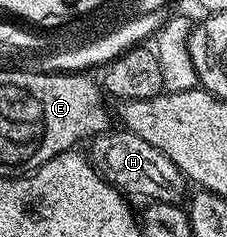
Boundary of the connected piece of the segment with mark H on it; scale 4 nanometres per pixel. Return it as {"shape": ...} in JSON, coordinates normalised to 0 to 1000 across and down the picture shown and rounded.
{"shape":[[[493,540],[471,561],[396,586],[396,616],[392,662],[405,700],[449,734],[458,759],[485,768],[511,802],[546,823],[599,819],[604,831],[630,835],[626,844],[670,852],[789,861],[811,848],[815,823],[828,814],[828,755],[780,709],[780,692],[762,692],[762,675],[744,675],[744,658],[727,658],[727,641],[709,641],[674,608],[621,591],[621,574],[573,565],[551,540]]]}

